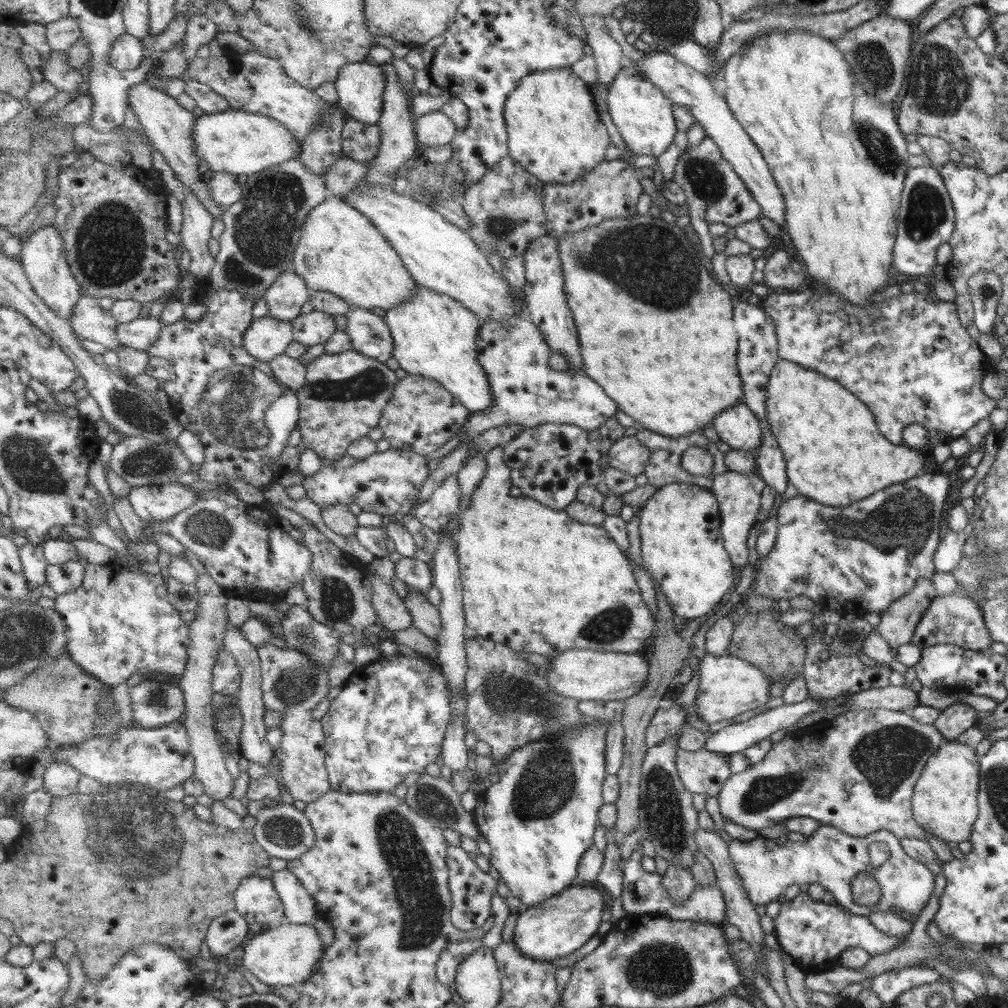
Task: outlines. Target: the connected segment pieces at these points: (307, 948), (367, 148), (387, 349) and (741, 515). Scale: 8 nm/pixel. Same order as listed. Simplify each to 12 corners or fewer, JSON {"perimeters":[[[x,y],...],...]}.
{"perimeters":[[[284,921],[243,946],[269,986],[308,981],[326,949],[318,930]],[[348,118],[346,155],[372,161],[382,148],[382,126]],[[352,305],[345,317],[354,349],[382,362],[395,357],[383,313]],[[728,469],[710,488],[722,512],[724,548],[748,563],[766,482]]]}

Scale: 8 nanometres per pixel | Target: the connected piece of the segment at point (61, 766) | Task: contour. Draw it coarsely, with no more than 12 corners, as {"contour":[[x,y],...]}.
{"contour":[[68,761],[52,762],[44,788],[53,798],[79,790],[82,771]]}

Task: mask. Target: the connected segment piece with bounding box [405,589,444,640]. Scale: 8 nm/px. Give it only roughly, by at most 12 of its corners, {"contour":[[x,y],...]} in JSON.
{"contour":[[418,589],[405,603],[414,626],[439,640],[444,629],[440,606]]}

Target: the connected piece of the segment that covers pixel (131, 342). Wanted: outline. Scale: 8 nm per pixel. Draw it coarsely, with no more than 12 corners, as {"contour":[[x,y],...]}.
{"contour":[[158,317],[119,323],[125,346],[148,351],[166,323]]}

